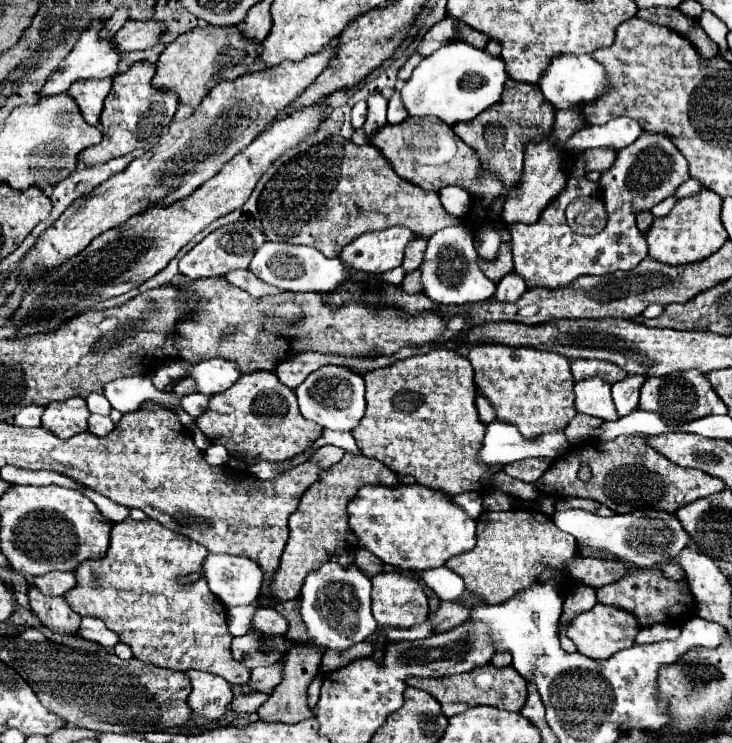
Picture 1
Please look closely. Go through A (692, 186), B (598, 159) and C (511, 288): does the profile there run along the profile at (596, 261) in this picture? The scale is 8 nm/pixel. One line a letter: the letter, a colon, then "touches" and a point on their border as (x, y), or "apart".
A: touches (681, 184)
B: touches (612, 164)
C: touches (521, 278)

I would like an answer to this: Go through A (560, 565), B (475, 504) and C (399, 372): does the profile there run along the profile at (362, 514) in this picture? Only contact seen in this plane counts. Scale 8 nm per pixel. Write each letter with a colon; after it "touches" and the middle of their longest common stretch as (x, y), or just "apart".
A: touches (466, 550)
B: touches (461, 509)
C: touches (433, 488)

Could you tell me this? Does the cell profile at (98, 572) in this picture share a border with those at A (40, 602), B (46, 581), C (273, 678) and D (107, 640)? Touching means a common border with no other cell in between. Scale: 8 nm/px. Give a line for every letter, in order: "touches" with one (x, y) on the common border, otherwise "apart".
A: touches (71, 607)
B: touches (74, 586)
C: touches (248, 678)
D: touches (104, 623)

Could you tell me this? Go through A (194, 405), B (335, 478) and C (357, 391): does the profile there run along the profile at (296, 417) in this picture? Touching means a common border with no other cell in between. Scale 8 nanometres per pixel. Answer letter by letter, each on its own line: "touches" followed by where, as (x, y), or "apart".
A: touches (206, 410)
B: apart
C: touches (308, 419)

